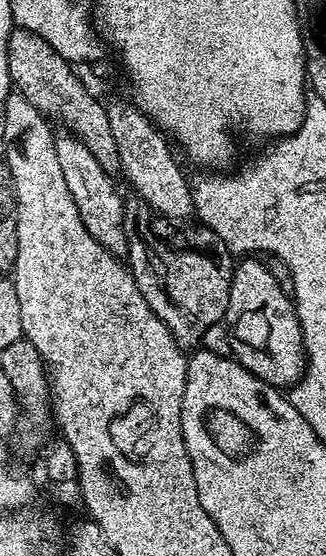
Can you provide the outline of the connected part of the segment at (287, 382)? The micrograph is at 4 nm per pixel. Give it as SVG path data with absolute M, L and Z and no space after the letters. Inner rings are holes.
M239 260L234 267L225 320L231 321L230 349L235 361L275 387L293 387L306 371L302 328L291 294L272 275L269 264Z

